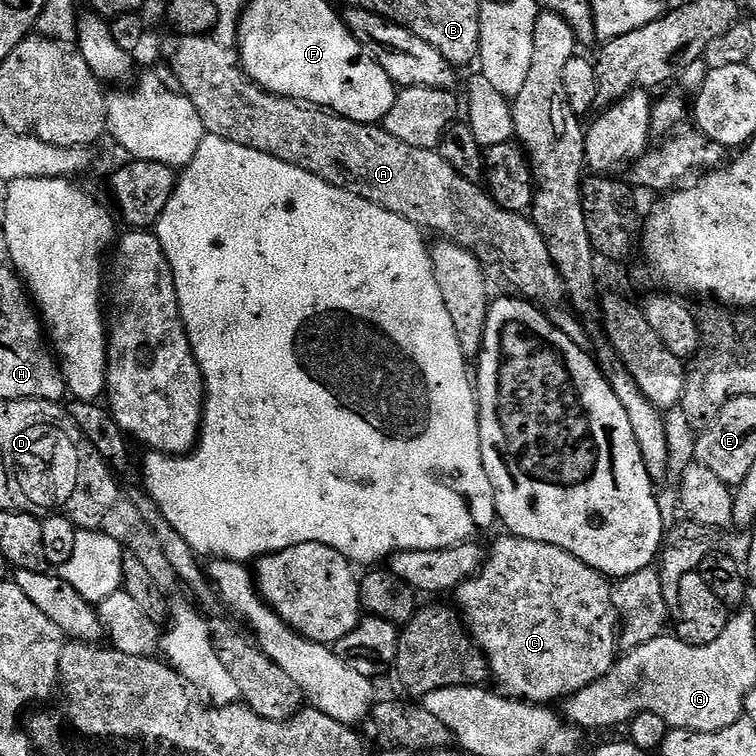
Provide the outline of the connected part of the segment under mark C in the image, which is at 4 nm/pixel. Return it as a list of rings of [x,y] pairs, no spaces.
[[[503,534],[492,544],[492,549],[487,549],[484,557],[484,563],[480,566],[480,571],[472,576],[466,582],[462,582],[454,590],[456,596],[455,607],[462,617],[465,628],[468,629],[473,640],[484,652],[488,660],[488,670],[491,679],[496,679],[495,687],[506,696],[516,700],[532,701],[534,704],[547,705],[552,700],[563,701],[565,698],[572,696],[575,692],[580,692],[590,682],[596,682],[602,678],[617,662],[618,659],[618,621],[614,602],[612,601],[612,584],[609,577],[603,576],[598,570],[586,566],[574,554],[562,550],[558,546],[550,546],[546,542],[534,542],[521,536]]]

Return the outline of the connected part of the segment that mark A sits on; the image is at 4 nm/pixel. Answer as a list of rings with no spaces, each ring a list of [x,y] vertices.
[[[172,34],[169,37],[164,44],[164,56],[172,63],[179,91],[190,98],[190,102],[194,102],[194,110],[198,110],[198,118],[202,118],[202,126],[208,136],[217,136],[229,144],[246,146],[254,152],[270,154],[273,160],[301,168],[305,174],[317,176],[323,183],[334,186],[339,191],[354,194],[359,200],[374,202],[377,208],[385,208],[394,216],[406,218],[417,229],[437,232],[437,237],[452,240],[461,248],[473,252],[480,263],[489,269],[497,268],[525,300],[544,305],[556,304],[565,299],[562,278],[550,258],[542,234],[531,219],[518,212],[502,210],[502,206],[494,203],[477,181],[458,174],[458,170],[454,170],[454,166],[450,166],[450,162],[442,158],[439,150],[410,146],[387,132],[383,126],[354,122],[314,102],[275,96],[274,93],[259,88],[244,72],[239,51],[230,46],[222,46],[222,42],[211,35]]]

